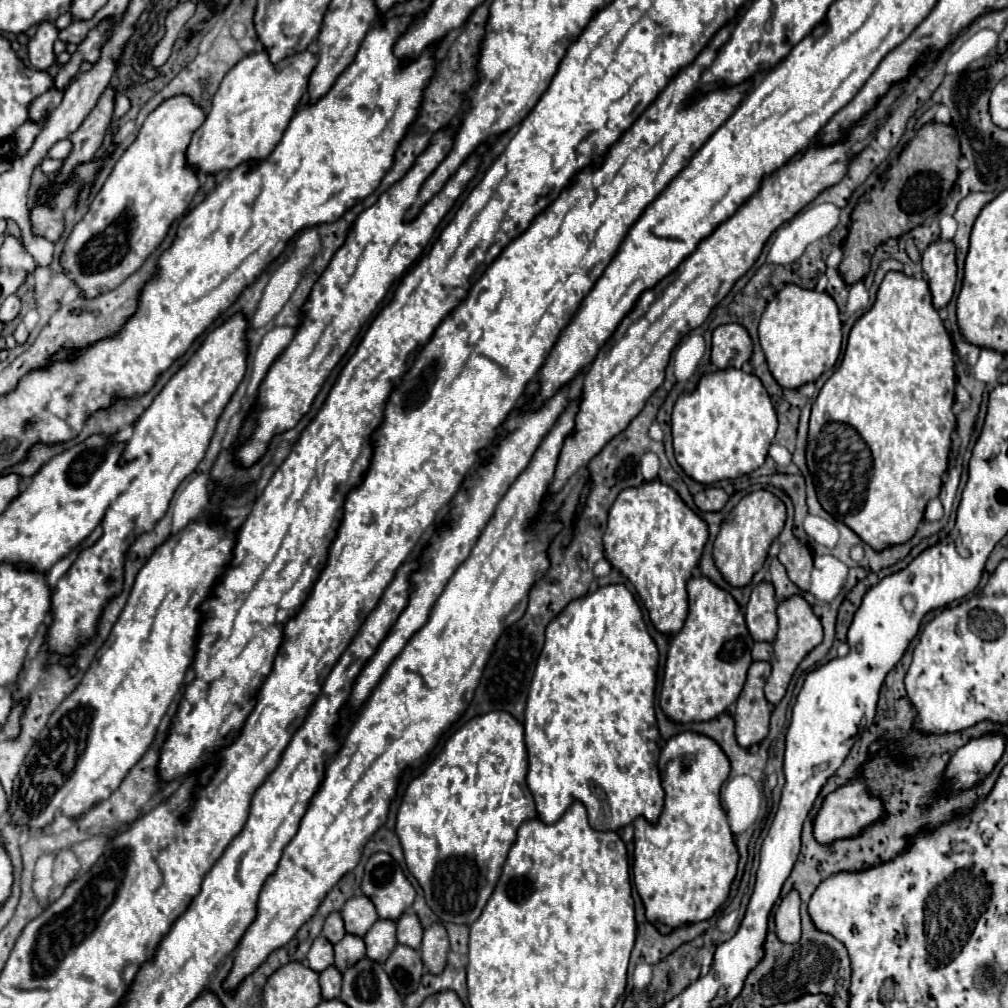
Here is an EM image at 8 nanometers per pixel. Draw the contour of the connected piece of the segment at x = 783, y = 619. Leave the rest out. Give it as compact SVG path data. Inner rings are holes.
M792 596L792 598L782 600L778 604L778 634L776 634L774 644L772 644L774 646L774 658L770 662L772 664L772 674L770 674L770 678L764 686L764 694L766 694L766 700L770 704L778 704L784 698L794 670L798 668L802 658L810 650L814 650L820 642L822 642L822 624L814 616L810 604L802 596Z

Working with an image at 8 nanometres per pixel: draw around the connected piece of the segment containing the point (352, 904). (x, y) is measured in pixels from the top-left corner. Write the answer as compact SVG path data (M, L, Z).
M366 896L350 898L344 904L340 914L342 914L342 920L344 920L346 932L352 934L352 936L360 936L360 938L378 920L378 912L376 912L374 904L370 904L370 900L366 900Z

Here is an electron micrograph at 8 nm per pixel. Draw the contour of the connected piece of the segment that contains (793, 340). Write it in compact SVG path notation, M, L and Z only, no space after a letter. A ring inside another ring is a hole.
M788 284L772 302L768 302L758 324L758 336L774 380L782 388L800 388L802 384L814 382L822 372L836 364L842 344L840 312L826 292L820 294Z

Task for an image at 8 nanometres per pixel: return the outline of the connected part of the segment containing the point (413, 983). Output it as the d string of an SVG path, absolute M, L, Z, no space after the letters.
M398 944L394 948L394 952L384 962L382 968L390 976L394 988L398 990L398 994L402 998L412 994L418 988L422 972L424 972L420 954L408 946L402 946L402 944Z

